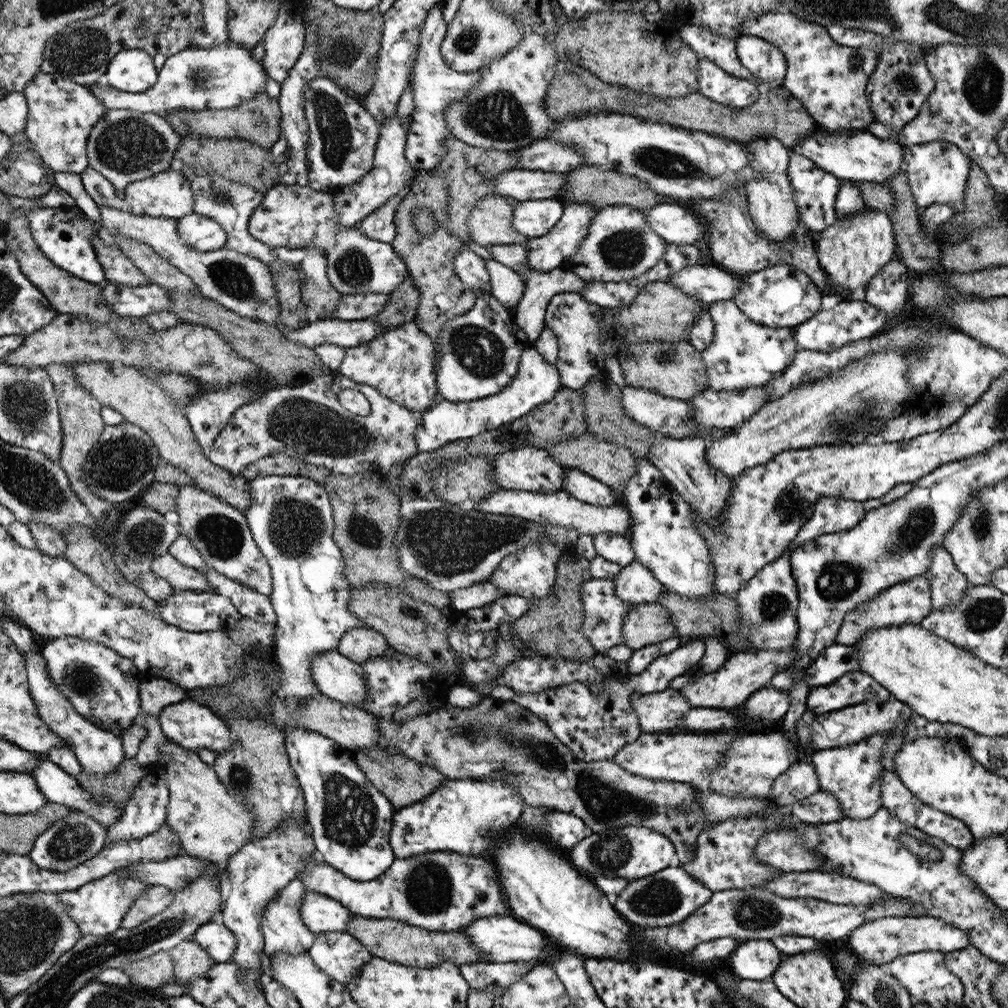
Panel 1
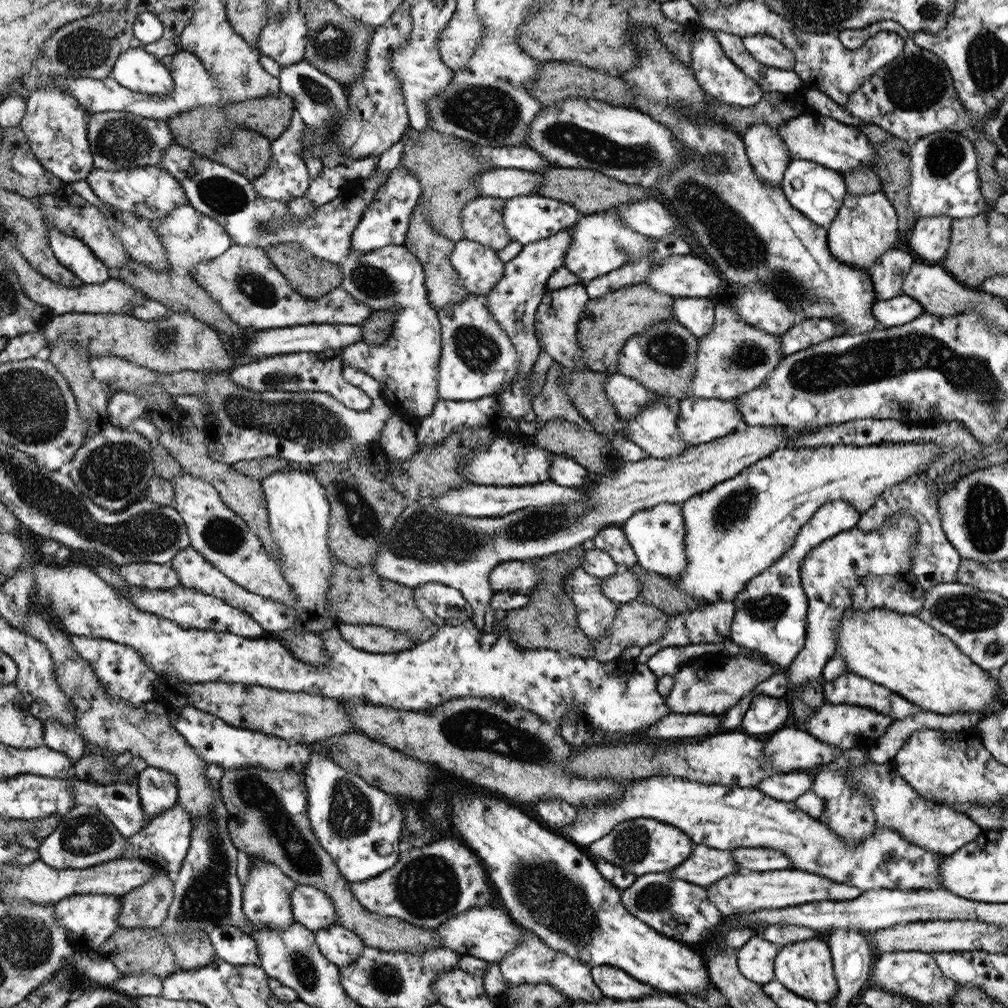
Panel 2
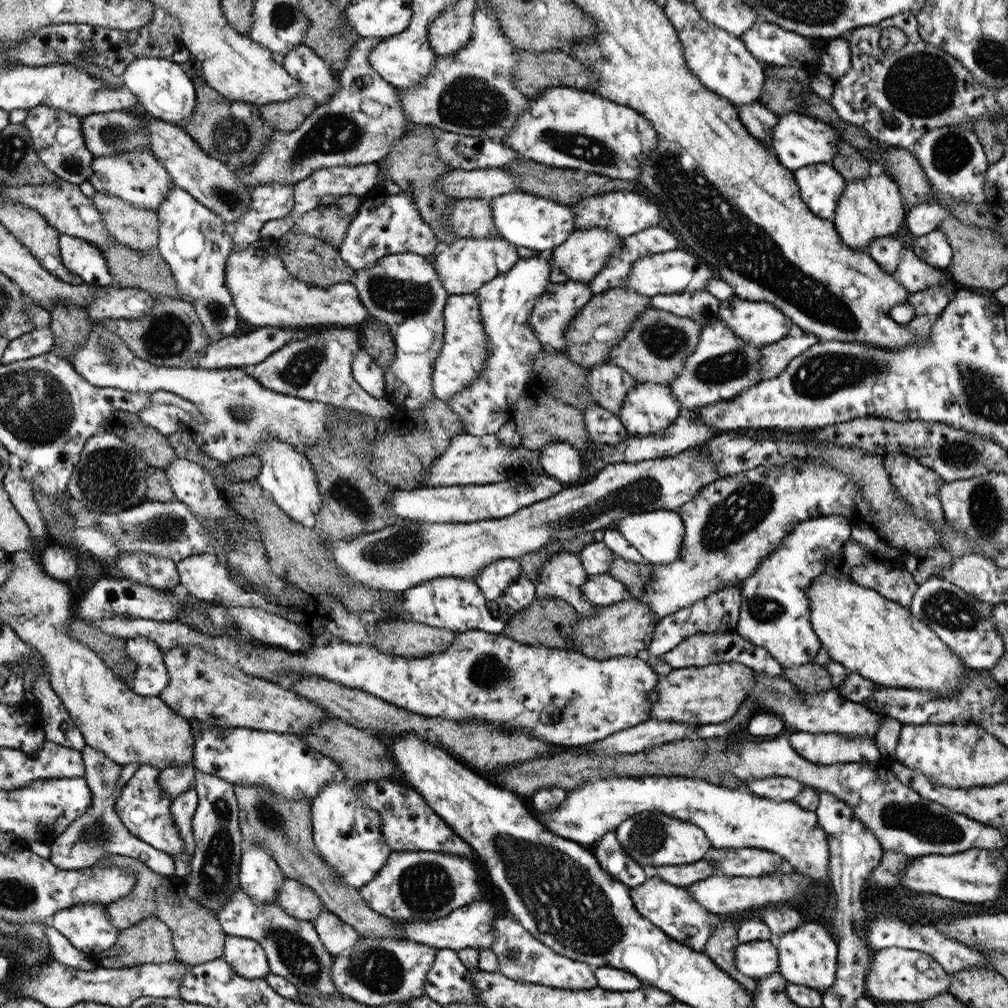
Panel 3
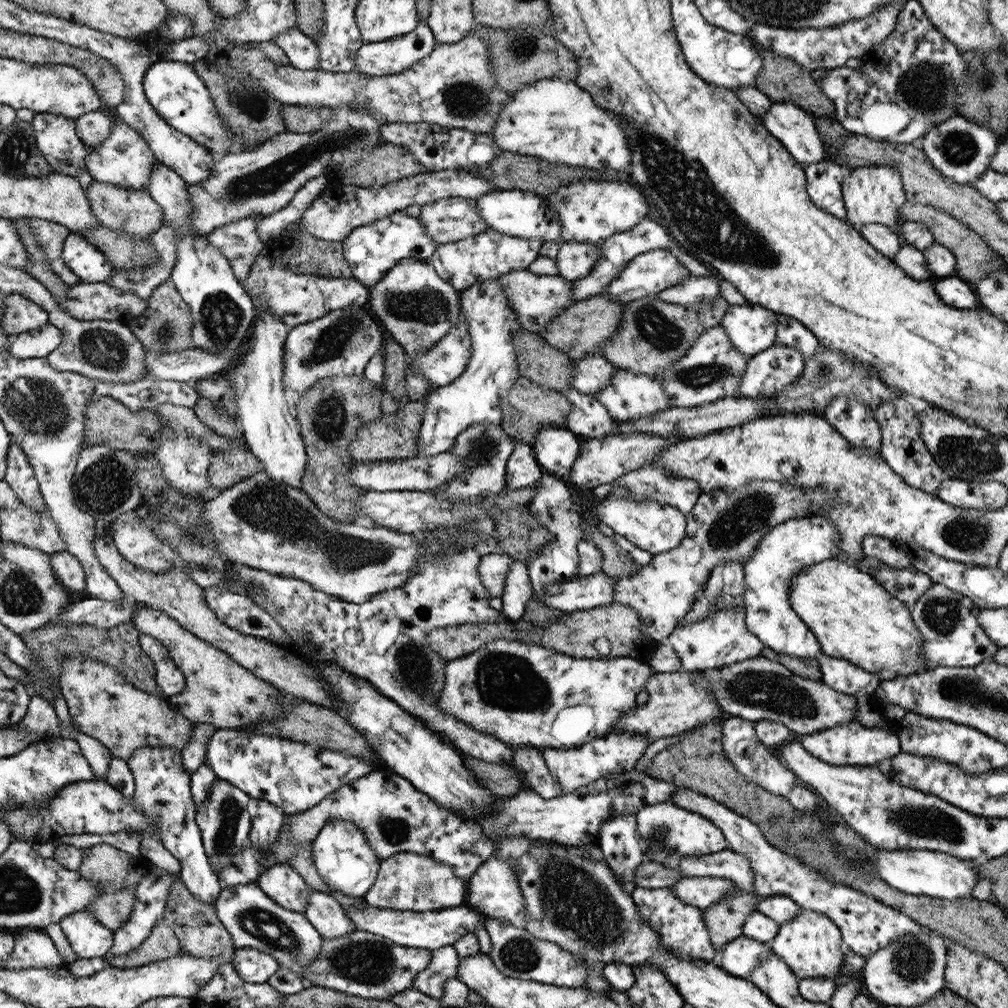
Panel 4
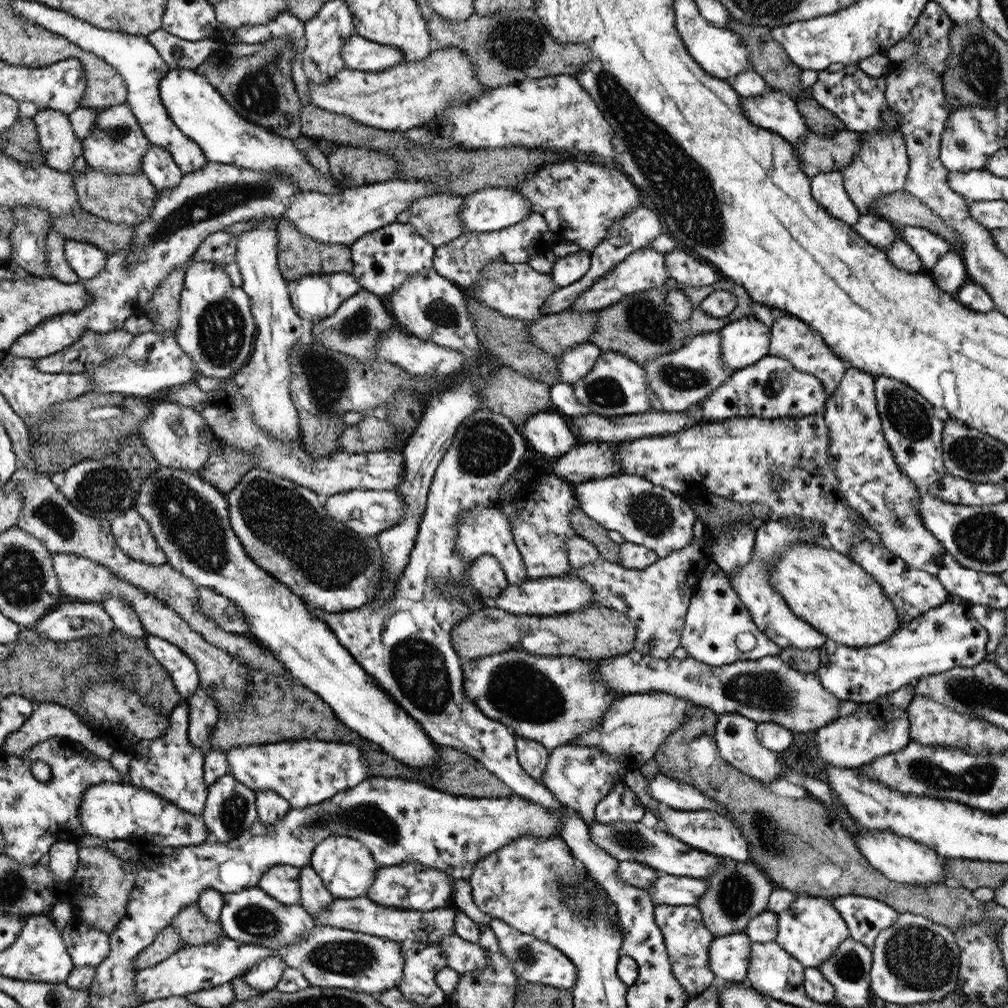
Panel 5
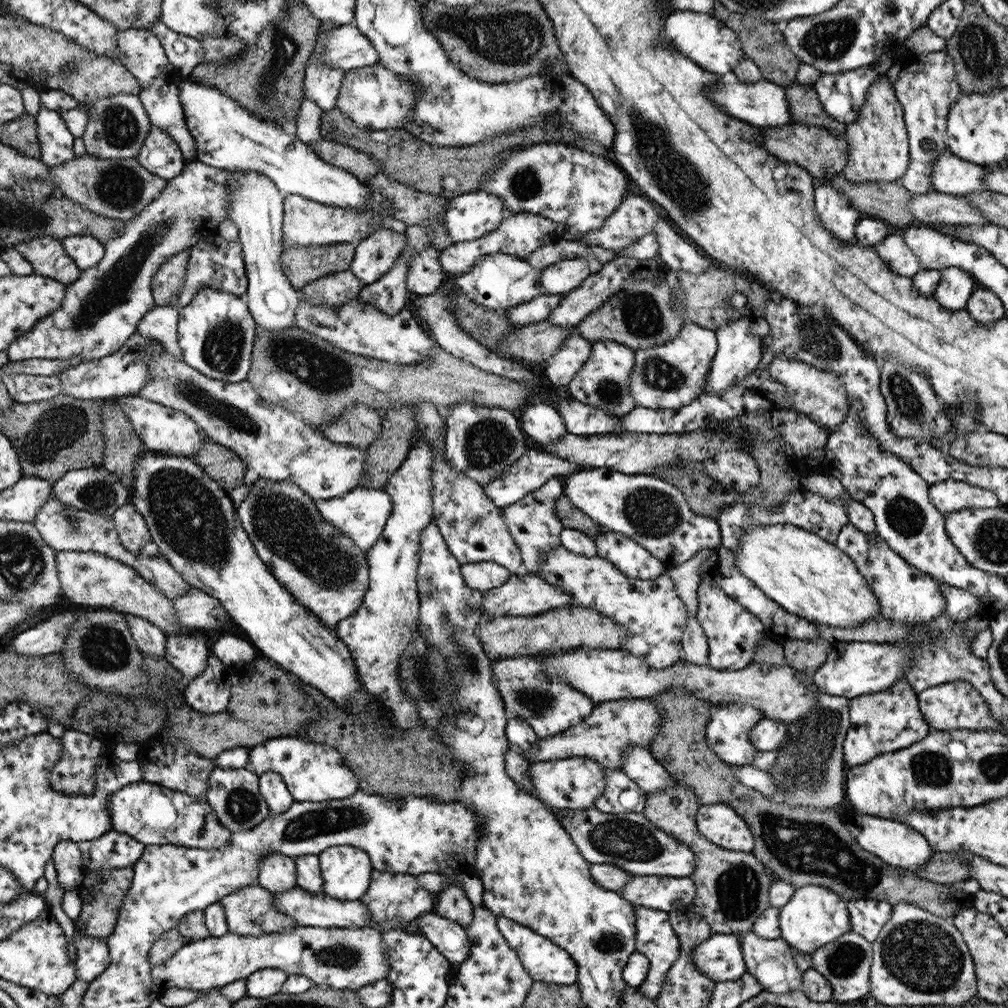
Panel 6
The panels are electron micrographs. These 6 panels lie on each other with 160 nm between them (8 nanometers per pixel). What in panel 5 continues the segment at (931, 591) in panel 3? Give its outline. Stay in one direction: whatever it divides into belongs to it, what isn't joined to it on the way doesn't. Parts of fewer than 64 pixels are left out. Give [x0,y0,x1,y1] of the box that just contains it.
[816,598,988,703]

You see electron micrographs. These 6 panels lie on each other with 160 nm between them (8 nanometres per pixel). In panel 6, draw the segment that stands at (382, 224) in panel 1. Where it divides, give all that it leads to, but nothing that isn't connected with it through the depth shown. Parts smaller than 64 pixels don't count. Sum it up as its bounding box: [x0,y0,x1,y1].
[349,229,447,295]

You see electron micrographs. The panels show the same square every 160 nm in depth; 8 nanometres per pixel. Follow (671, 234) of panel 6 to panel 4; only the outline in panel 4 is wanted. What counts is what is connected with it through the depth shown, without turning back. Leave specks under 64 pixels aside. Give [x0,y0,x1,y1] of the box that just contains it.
[657,274,719,307]

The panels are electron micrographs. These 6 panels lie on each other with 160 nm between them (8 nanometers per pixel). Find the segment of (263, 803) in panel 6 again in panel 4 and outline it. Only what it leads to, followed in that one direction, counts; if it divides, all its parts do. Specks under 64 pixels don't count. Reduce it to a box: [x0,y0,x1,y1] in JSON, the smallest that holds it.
[195,778,254,876]

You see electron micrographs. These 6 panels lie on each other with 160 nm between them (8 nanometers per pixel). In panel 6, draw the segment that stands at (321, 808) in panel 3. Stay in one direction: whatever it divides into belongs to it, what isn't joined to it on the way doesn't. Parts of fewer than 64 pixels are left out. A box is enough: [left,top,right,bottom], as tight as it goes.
[319,845,370,901]

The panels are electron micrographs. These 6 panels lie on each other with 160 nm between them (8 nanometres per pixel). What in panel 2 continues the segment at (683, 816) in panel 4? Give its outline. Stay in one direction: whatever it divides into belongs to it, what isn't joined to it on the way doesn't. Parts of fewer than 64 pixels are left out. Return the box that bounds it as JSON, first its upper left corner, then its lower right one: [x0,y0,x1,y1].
[585,818,694,877]

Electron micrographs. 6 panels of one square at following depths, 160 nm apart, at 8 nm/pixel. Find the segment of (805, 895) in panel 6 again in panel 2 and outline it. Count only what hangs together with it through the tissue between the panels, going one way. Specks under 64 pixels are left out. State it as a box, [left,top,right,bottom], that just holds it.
[774,937,838,1002]

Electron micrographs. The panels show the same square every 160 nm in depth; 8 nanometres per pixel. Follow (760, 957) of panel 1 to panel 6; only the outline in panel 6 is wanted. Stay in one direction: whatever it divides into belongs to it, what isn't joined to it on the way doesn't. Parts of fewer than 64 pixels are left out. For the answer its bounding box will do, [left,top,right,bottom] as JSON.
[689,932,747,982]

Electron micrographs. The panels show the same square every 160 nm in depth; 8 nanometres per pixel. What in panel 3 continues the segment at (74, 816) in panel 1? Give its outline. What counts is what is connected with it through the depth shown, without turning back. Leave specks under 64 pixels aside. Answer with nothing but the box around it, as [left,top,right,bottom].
[49,745,175,877]

